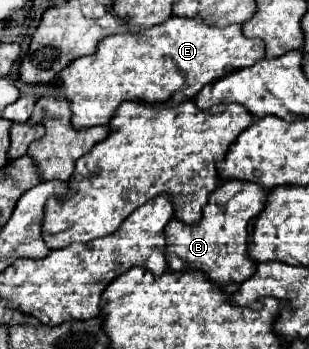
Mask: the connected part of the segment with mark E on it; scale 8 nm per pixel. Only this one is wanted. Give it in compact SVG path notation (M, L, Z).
M170 17L150 29L134 33L104 37L98 51L76 59L70 67L60 71L60 81L72 109L72 127L86 129L108 125L116 109L124 101L142 103L182 103L196 97L196 93L228 73L254 65L264 57L264 43L260 39L246 39L242 25L206 25L200 19Z

